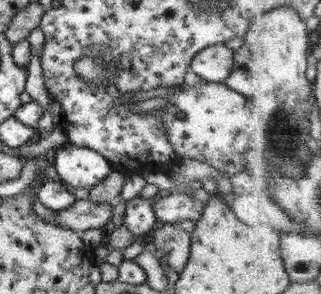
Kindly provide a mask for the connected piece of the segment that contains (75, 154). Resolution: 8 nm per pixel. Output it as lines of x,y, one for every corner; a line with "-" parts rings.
65,144
52,151
51,172
69,189
92,187
113,169
95,150

